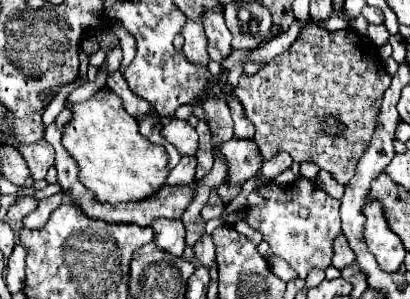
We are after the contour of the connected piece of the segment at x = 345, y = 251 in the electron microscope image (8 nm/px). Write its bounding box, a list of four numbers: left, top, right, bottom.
[331,234,355,270]

